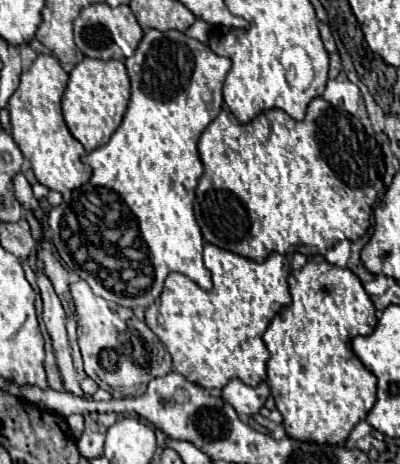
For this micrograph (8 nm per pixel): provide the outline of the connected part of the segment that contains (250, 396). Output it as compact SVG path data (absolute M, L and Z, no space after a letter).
M231 379L223 389L223 399L239 411L239 415L255 415L265 405L265 399L269 395L267 381L259 383L257 387L249 387L239 379Z

